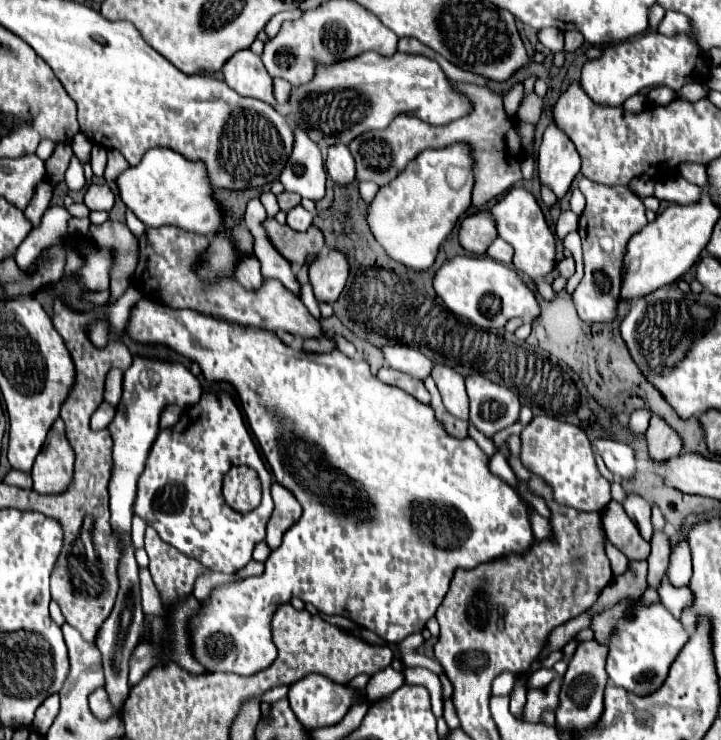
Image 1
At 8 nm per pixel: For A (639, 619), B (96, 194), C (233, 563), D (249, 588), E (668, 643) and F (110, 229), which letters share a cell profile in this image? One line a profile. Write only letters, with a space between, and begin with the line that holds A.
A E
B
C
D
F

